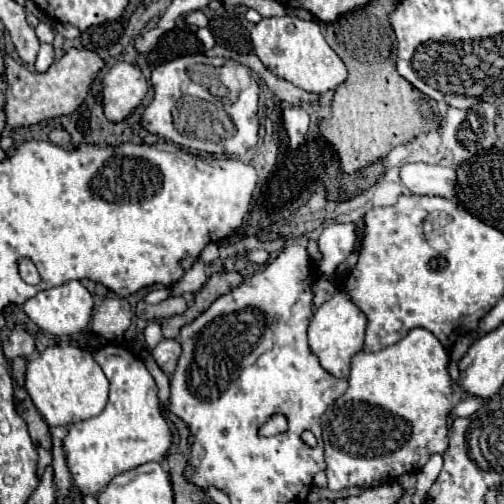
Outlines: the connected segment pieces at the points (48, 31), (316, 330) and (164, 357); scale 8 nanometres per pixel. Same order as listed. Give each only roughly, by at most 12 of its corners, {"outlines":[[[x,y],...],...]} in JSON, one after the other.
{"outlines":[[[48,22],[36,26],[40,42],[54,42],[56,30]],[[342,290],[314,312],[308,346],[326,372],[348,378],[366,316]],[[162,340],[152,352],[166,376],[172,376],[182,352],[176,340]]]}

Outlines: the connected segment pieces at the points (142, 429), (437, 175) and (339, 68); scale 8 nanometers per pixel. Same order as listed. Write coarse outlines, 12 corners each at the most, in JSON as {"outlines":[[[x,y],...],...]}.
{"outlines":[[[120,344],[94,354],[110,382],[64,440],[82,494],[164,462],[158,388]],[[406,164],[402,184],[418,196],[454,198],[454,168]],[[262,18],[250,38],[276,78],[324,94],[346,66],[320,26]]]}

